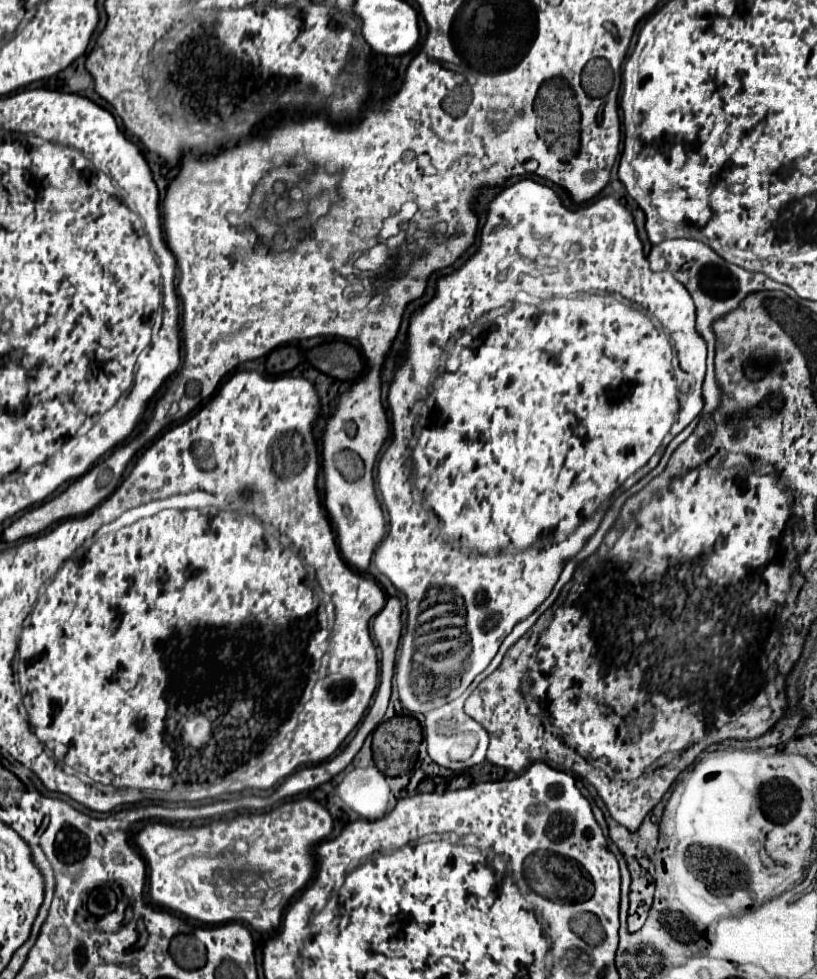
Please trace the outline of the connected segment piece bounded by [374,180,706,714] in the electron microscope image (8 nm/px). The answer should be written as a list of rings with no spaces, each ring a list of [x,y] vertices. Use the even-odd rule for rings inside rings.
[[[520,180],[504,188],[492,200],[486,224],[480,234],[478,252],[460,270],[456,270],[454,274],[446,278],[440,278],[436,284],[436,296],[424,308],[412,314],[410,330],[408,330],[408,354],[402,366],[398,368],[394,382],[390,384],[390,394],[388,394],[388,406],[392,410],[392,437],[383,458],[380,458],[377,465],[377,483],[382,495],[382,505],[390,516],[390,530],[376,550],[374,564],[406,596],[408,632],[400,642],[400,656],[396,664],[396,688],[398,688],[400,702],[406,710],[426,714],[446,702],[452,702],[492,662],[502,640],[506,638],[506,634],[510,634],[514,624],[518,624],[520,618],[530,616],[530,612],[534,612],[536,606],[544,602],[544,598],[550,594],[552,586],[556,584],[560,576],[564,560],[576,556],[580,546],[596,532],[604,516],[603,512],[594,514],[598,506],[606,502],[608,498],[612,498],[612,494],[620,486],[623,490],[632,487],[636,481],[628,476],[632,476],[636,470],[638,472],[634,474],[634,478],[638,478],[638,481],[651,472],[658,465],[668,442],[671,442],[682,428],[686,428],[694,420],[694,414],[700,414],[698,386],[702,386],[702,378],[704,378],[702,370],[706,370],[706,344],[702,342],[702,338],[698,338],[698,334],[694,334],[694,302],[690,294],[684,290],[682,284],[676,282],[676,278],[670,272],[652,272],[648,268],[648,260],[644,256],[642,242],[638,238],[632,214],[614,196],[598,198],[596,202],[580,210],[570,210],[568,206],[564,206],[562,198],[558,196],[554,188],[542,186],[534,180]],[[498,308],[508,308],[508,310],[502,316],[498,316],[492,324],[474,328],[480,316]],[[450,340],[456,340],[456,344],[446,358],[444,370],[440,372],[442,350]],[[425,399],[422,410],[412,410],[416,404]],[[486,542],[492,542],[490,550],[486,550]],[[448,584],[454,584],[456,590],[460,590],[460,596],[450,596]],[[432,606],[442,606],[442,616],[446,610],[446,614],[456,612],[456,616],[462,618],[464,622],[462,638],[466,642],[456,644],[456,650],[460,646],[468,646],[468,656],[460,672],[460,682],[454,690],[446,690],[444,694],[440,694],[440,688],[438,690],[434,688],[434,682],[430,682],[430,676],[414,676],[414,652],[416,652],[414,638],[416,638],[416,628],[418,628],[418,616],[430,610]]]

